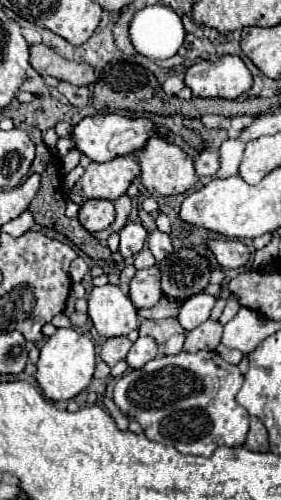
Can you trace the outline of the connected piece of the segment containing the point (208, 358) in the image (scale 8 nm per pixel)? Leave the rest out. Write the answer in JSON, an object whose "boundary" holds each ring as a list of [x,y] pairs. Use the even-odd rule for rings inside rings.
{"boundary":[[[200,350],[196,354],[180,352],[176,356],[158,356],[138,370],[122,374],[114,386],[114,404],[126,412],[132,420],[136,418],[144,434],[166,446],[176,448],[182,454],[210,456],[218,446],[242,446],[248,432],[248,412],[236,404],[236,394],[242,388],[242,374],[238,366],[224,362],[216,352]]]}

